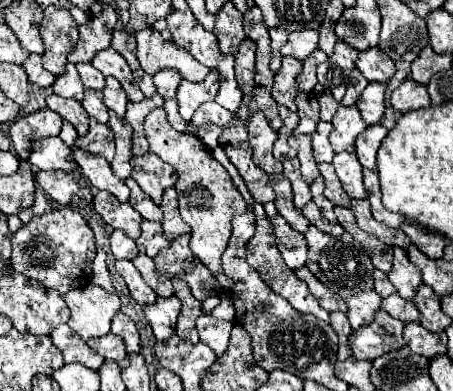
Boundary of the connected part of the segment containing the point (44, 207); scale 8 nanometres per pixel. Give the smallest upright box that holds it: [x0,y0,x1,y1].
[18,189,52,225]

